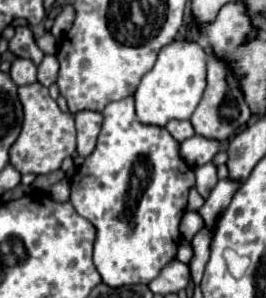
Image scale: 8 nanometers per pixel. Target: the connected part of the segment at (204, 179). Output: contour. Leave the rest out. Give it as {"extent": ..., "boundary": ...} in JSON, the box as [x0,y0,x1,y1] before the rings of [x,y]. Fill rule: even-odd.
{"extent":[195,161,217,197],"boundary":[[[209,161],[201,167],[195,167],[195,175],[197,175],[197,191],[203,197],[209,197],[209,193],[213,191],[213,187],[217,185],[217,167]]]}

